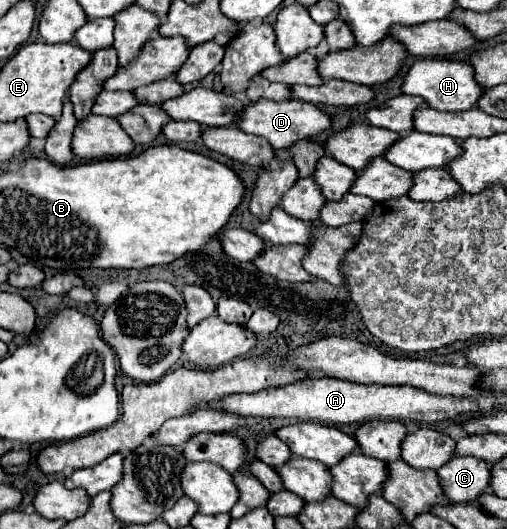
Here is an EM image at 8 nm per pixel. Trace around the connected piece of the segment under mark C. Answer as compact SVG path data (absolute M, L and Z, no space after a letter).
M452 456L448 464L440 466L438 480L444 496L458 502L476 502L476 498L488 488L490 468L484 460L472 456Z

